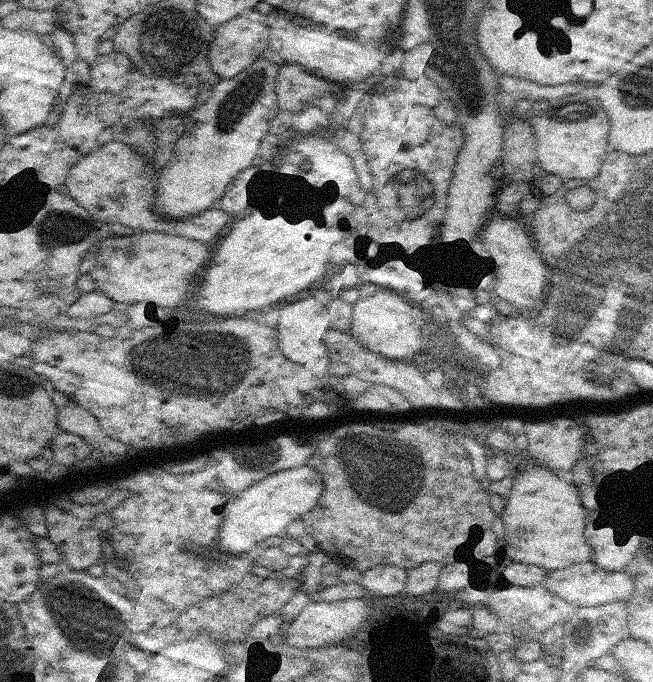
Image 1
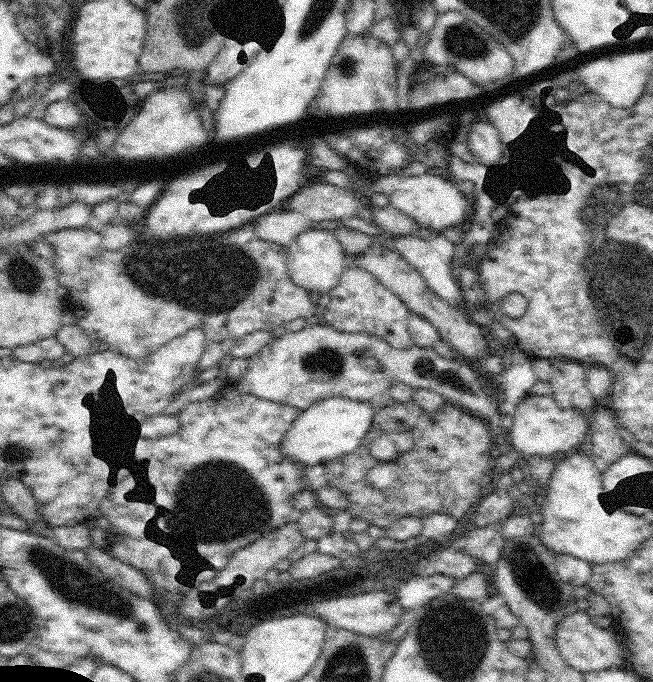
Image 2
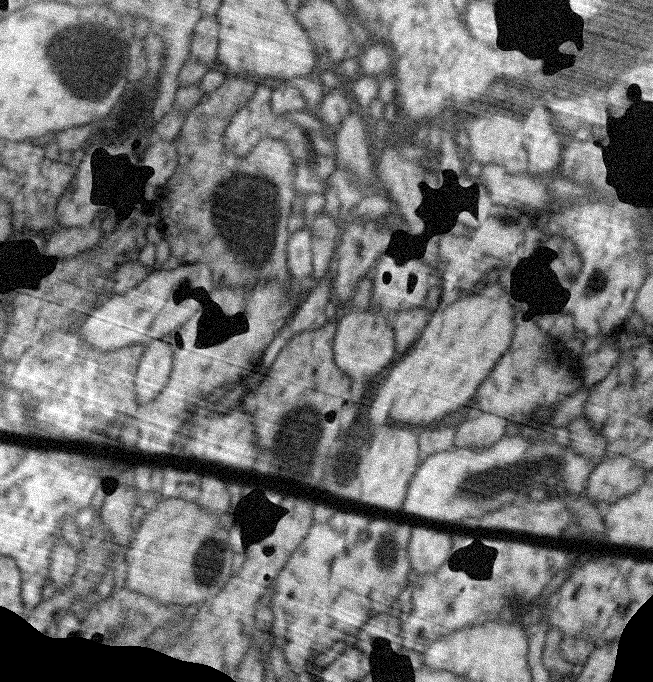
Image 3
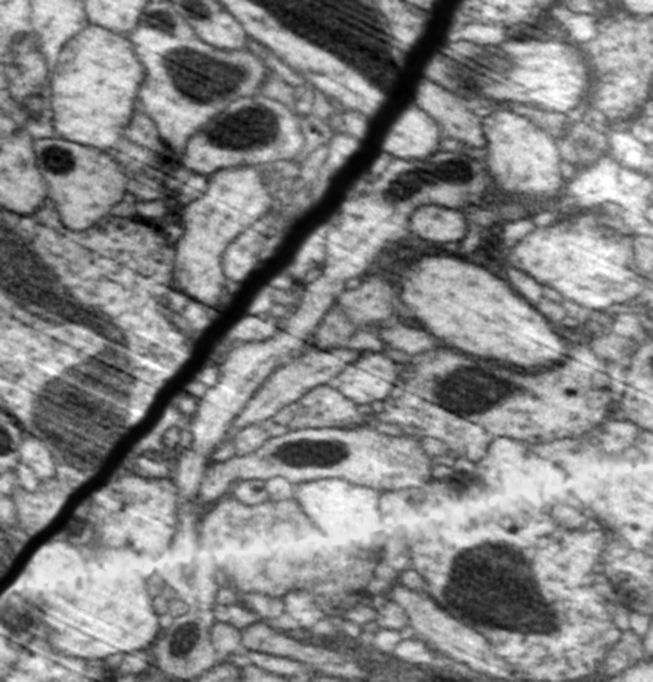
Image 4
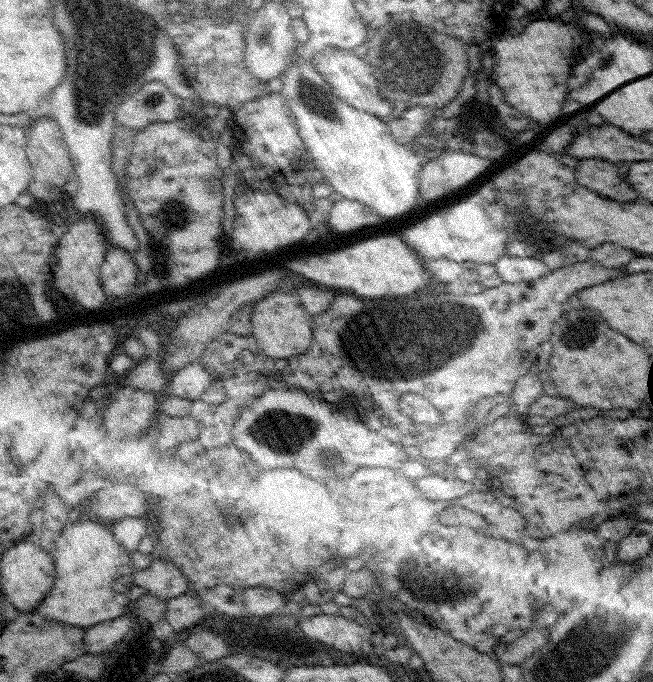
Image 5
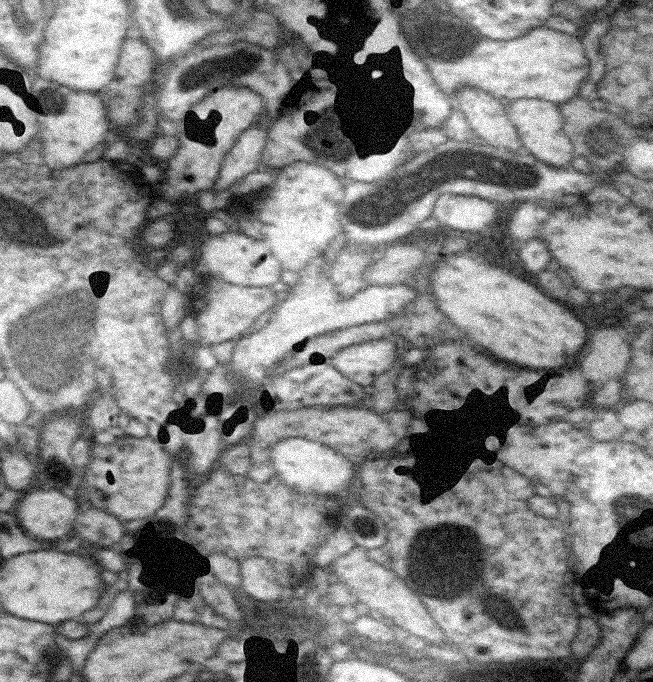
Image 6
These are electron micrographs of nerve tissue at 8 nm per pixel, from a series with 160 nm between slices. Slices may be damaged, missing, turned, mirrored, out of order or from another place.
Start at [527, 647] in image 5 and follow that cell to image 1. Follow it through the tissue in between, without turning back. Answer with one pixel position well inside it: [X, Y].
[228, 618]

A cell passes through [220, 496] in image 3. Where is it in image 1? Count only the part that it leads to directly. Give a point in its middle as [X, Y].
[72, 419]

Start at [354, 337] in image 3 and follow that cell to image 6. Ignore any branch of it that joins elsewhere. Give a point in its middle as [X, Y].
[363, 363]

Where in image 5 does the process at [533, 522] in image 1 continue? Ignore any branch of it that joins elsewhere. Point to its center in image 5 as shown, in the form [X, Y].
[94, 573]

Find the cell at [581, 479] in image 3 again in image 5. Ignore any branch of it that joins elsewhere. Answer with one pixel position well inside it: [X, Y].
[358, 155]

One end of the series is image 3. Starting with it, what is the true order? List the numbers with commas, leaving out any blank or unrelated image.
3, 1, 5, 2, 4, 6

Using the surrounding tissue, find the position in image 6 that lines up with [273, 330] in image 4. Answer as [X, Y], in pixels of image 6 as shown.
[280, 303]

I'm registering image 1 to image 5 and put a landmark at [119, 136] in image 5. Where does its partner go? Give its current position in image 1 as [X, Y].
[448, 123]

